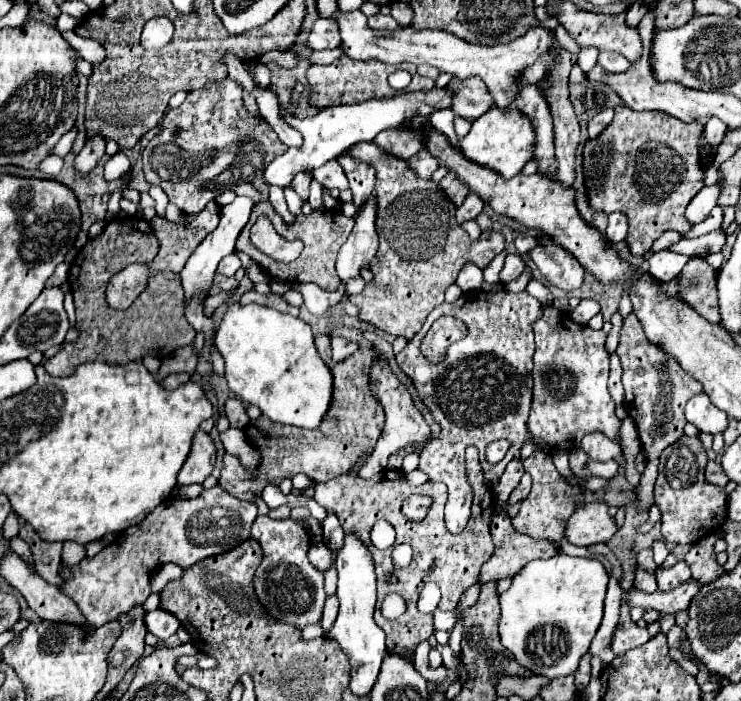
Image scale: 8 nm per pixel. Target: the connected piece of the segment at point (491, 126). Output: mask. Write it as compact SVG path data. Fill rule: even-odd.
M494 105L486 115L478 117L472 123L470 133L460 139L460 151L468 161L488 167L496 171L498 175L502 175L504 179L510 179L518 175L520 169L534 155L534 129L530 127L530 121L518 109L510 109L508 113L502 113Z

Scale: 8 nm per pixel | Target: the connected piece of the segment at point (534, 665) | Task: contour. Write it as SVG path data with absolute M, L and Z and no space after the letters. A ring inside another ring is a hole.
M554 555L546 561L528 563L514 579L508 591L500 595L500 641L514 655L514 659L530 673L558 679L572 675L578 669L582 655L588 653L590 643L602 621L608 575L600 561L580 559L568 555Z

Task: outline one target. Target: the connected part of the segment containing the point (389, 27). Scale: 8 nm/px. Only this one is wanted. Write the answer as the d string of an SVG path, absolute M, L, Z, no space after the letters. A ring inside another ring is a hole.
M390 15L370 16L368 18L368 25L372 29L382 29L382 31L396 31L396 29L400 29L396 19L392 19Z

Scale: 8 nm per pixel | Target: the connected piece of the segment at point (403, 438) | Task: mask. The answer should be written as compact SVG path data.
M384 357L374 365L370 383L372 383L372 395L378 397L378 401L382 403L382 407L386 411L386 427L384 427L384 431L382 431L378 443L376 443L374 453L366 459L366 463L358 471L358 477L362 477L362 479L370 479L372 475L384 471L386 465L388 465L390 455L398 453L400 449L404 449L408 445L416 445L418 447L416 453L420 453L426 447L426 439L430 437L430 427L426 425L422 413L414 407L414 401L412 401L408 389L396 379L396 375L392 373L392 369L390 369L390 365L386 363Z

